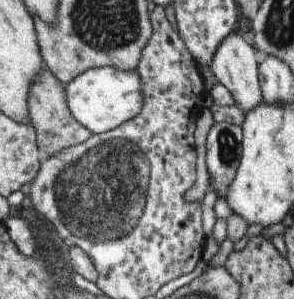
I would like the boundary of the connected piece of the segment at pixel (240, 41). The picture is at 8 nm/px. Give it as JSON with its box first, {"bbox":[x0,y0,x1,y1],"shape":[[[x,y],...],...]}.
{"bbox":[210,30,264,113],"shape":[[[235,30],[217,46],[213,60],[211,60],[210,68],[215,74],[216,80],[231,92],[235,105],[241,108],[244,113],[264,102],[258,76],[259,61],[260,58],[255,49],[239,31]]]}

